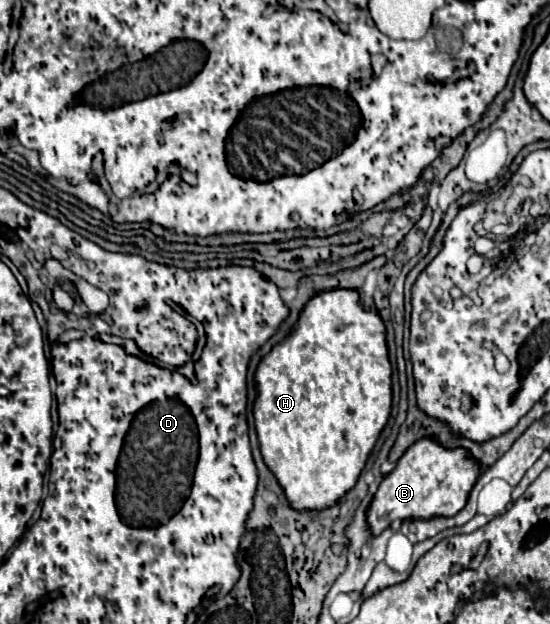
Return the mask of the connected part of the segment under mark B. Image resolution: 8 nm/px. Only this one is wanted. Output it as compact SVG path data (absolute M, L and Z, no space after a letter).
M416 441L396 463L396 469L384 477L368 509L368 523L374 535L382 533L396 519L432 519L452 517L468 503L468 493L478 481L480 463L472 461L464 447L444 449L438 441Z

